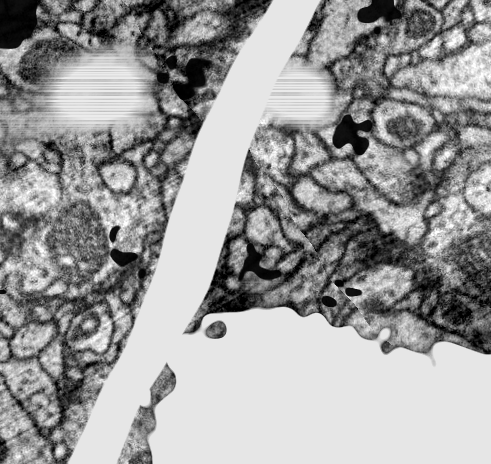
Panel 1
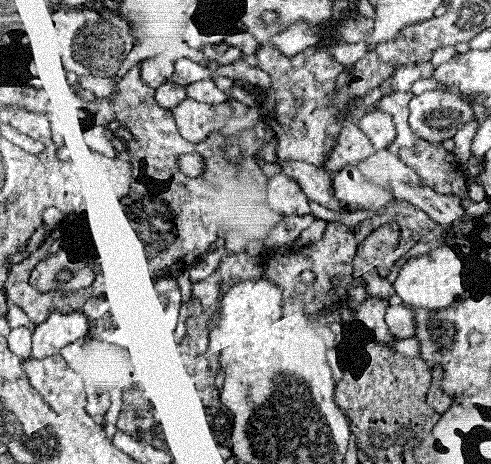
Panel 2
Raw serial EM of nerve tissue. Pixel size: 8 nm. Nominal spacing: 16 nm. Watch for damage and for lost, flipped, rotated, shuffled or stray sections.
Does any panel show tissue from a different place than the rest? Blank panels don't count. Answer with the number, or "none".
none

